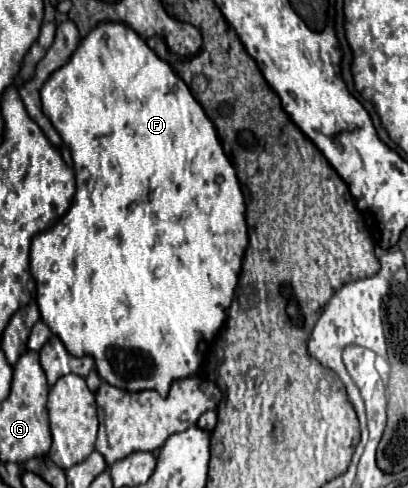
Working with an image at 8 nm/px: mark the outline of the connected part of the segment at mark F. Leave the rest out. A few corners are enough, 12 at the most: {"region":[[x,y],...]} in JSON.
{"region":[[124,22],[40,90],[32,240],[72,356],[168,394],[248,244],[212,120]]}

